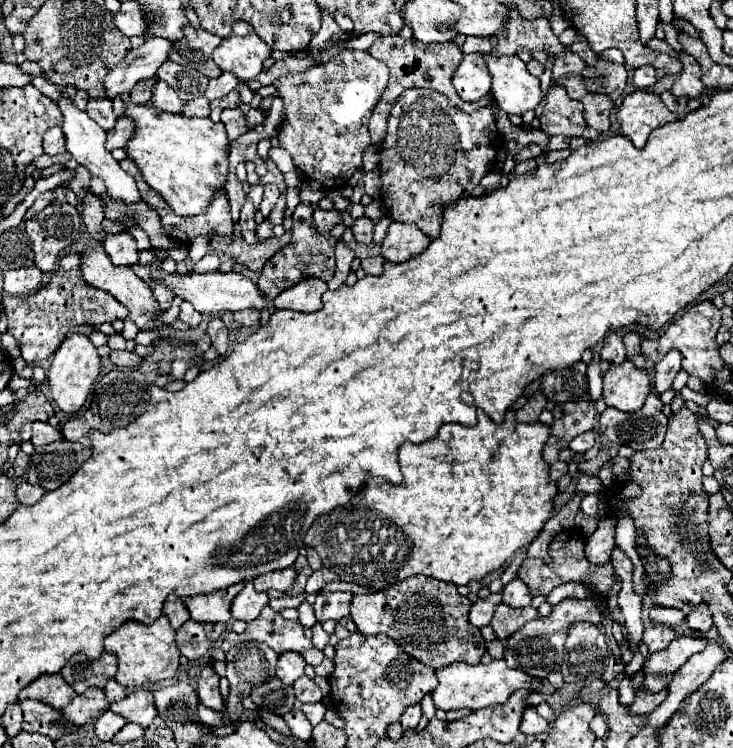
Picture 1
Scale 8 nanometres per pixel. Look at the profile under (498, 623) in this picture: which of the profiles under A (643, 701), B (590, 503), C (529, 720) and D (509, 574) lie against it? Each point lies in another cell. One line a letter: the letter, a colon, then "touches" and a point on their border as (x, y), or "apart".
A: apart
B: apart
C: apart
D: apart

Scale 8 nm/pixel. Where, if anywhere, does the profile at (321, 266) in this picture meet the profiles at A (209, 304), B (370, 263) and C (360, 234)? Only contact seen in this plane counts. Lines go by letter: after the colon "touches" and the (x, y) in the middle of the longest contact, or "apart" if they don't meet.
A: touches (259, 288)
B: apart
C: apart

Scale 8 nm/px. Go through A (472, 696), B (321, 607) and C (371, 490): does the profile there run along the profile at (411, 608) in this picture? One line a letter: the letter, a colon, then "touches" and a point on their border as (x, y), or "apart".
A: touches (457, 662)
B: touches (350, 604)
C: touches (414, 575)

